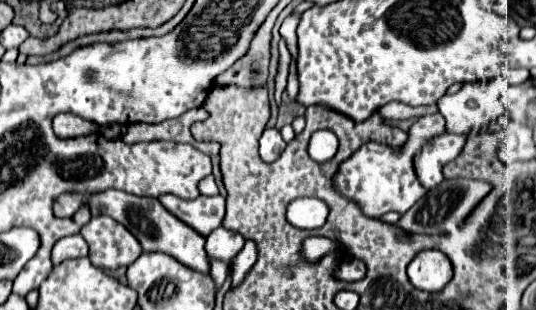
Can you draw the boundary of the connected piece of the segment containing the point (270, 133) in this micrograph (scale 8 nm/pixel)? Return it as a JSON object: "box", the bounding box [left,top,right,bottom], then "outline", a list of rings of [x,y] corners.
{"box":[260,128,286,164],"outline":[[[266,128],[260,138],[260,158],[270,164],[280,158],[284,148],[286,148],[286,142],[282,140],[280,132],[276,128]]]}

